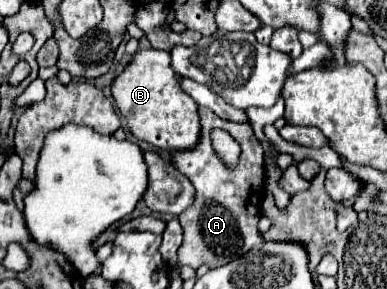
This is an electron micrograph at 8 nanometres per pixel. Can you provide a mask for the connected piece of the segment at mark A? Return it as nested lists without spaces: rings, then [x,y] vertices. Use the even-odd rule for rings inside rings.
[[[199,108],[201,118],[201,138],[193,150],[175,150],[171,164],[185,174],[195,186],[195,202],[181,216],[183,244],[177,250],[177,264],[197,270],[207,264],[209,268],[219,268],[231,260],[247,254],[251,248],[265,242],[263,234],[257,230],[259,222],[259,198],[265,194],[265,160],[263,148],[253,134],[249,122],[225,122],[209,108]],[[209,130],[227,130],[241,144],[241,158],[235,170],[225,170],[221,160],[213,156],[209,142]]]

